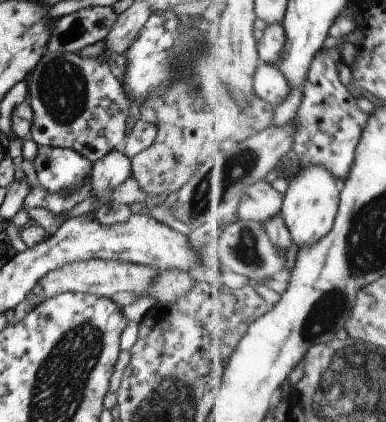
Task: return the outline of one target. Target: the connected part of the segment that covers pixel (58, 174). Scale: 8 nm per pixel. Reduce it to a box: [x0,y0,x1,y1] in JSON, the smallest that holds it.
[34,146,90,194]

